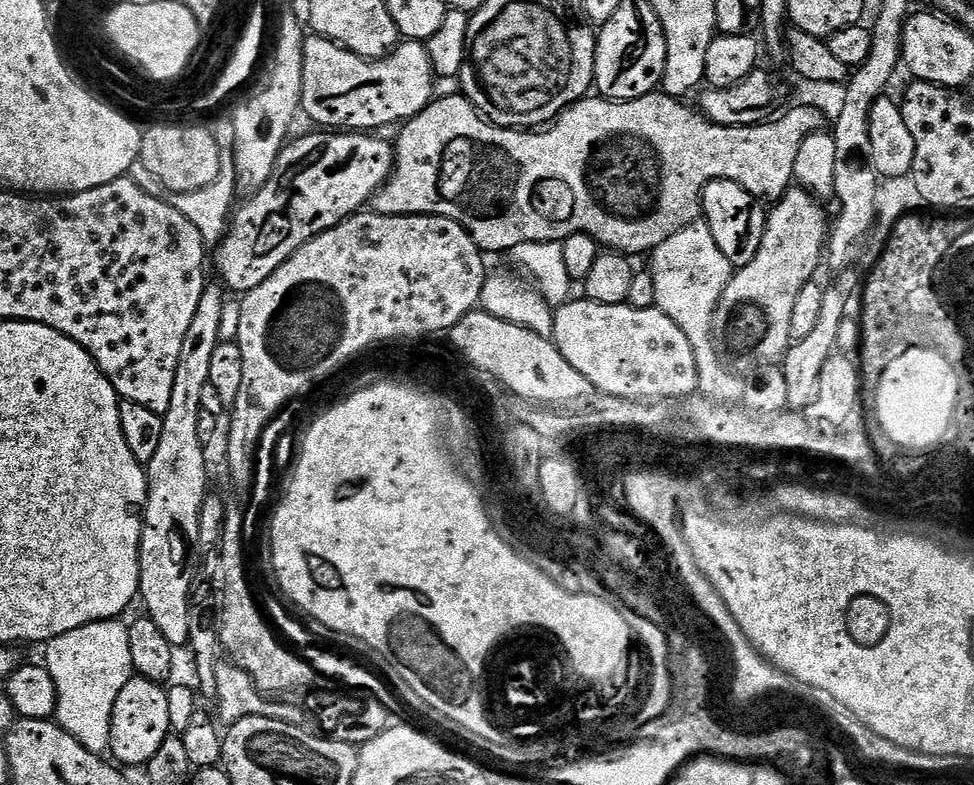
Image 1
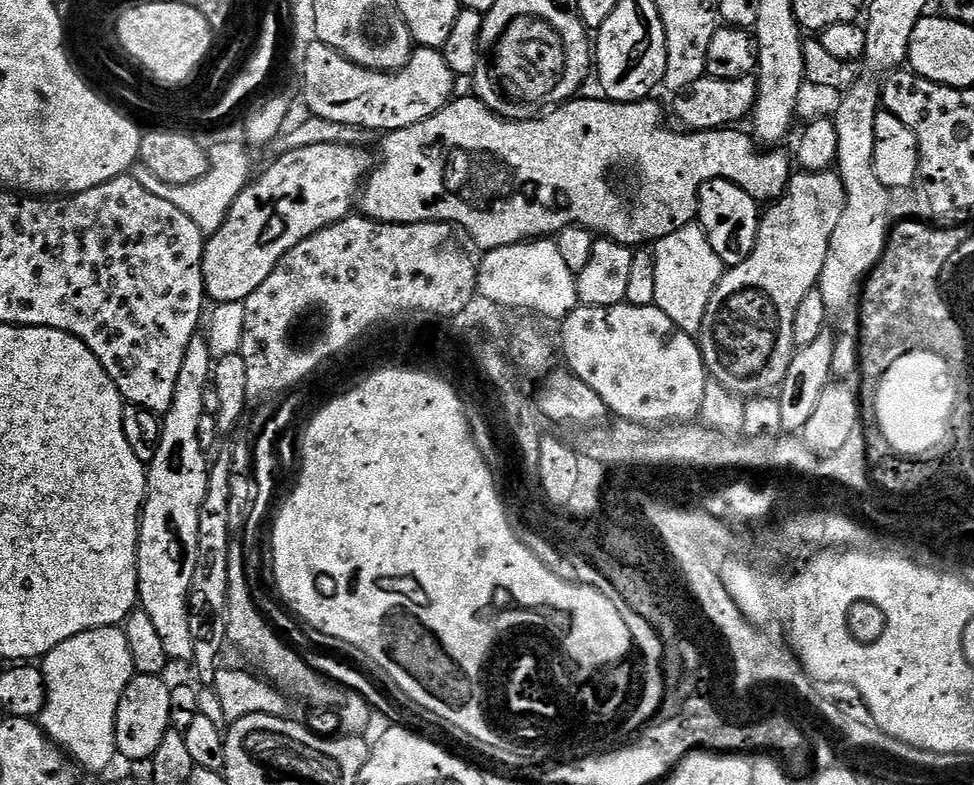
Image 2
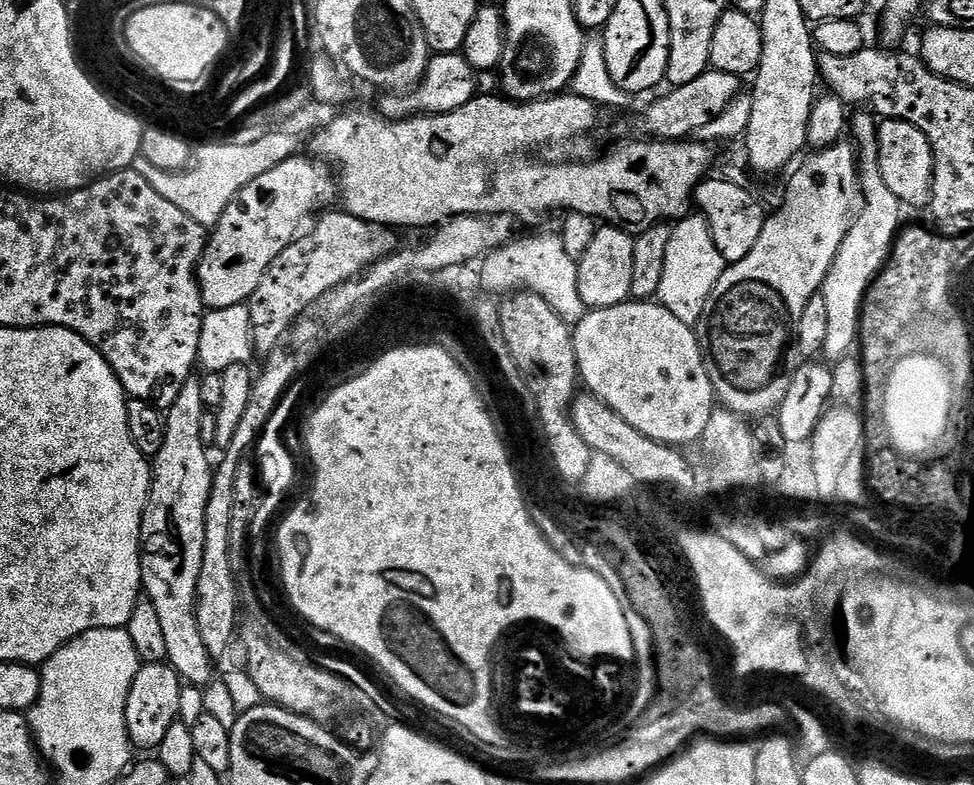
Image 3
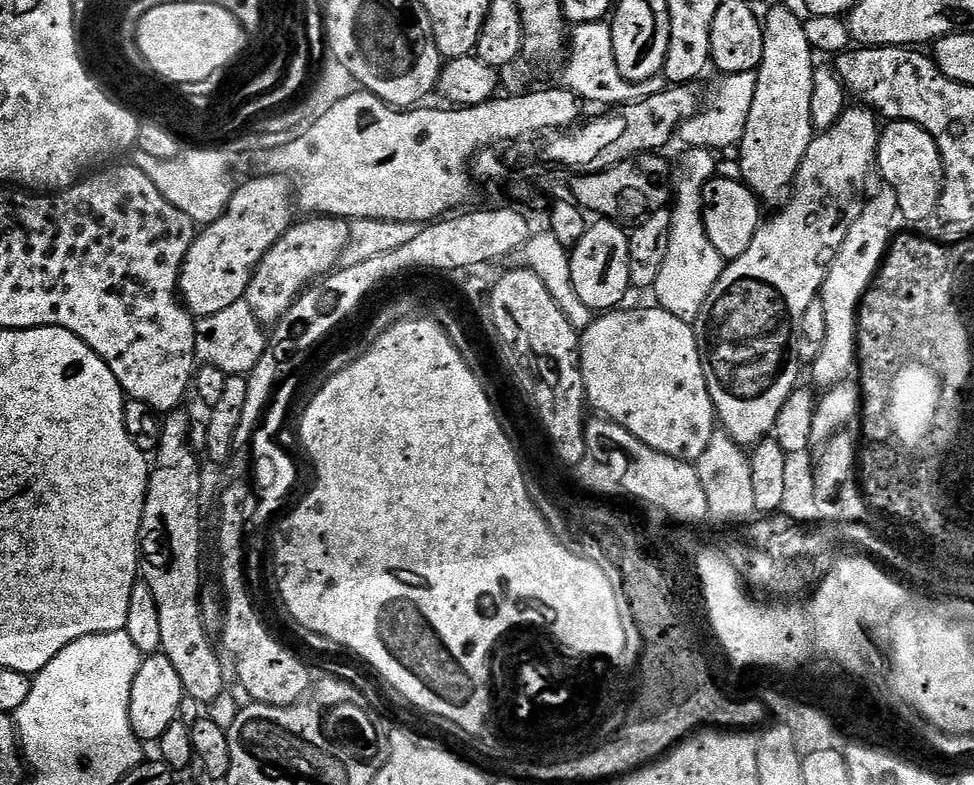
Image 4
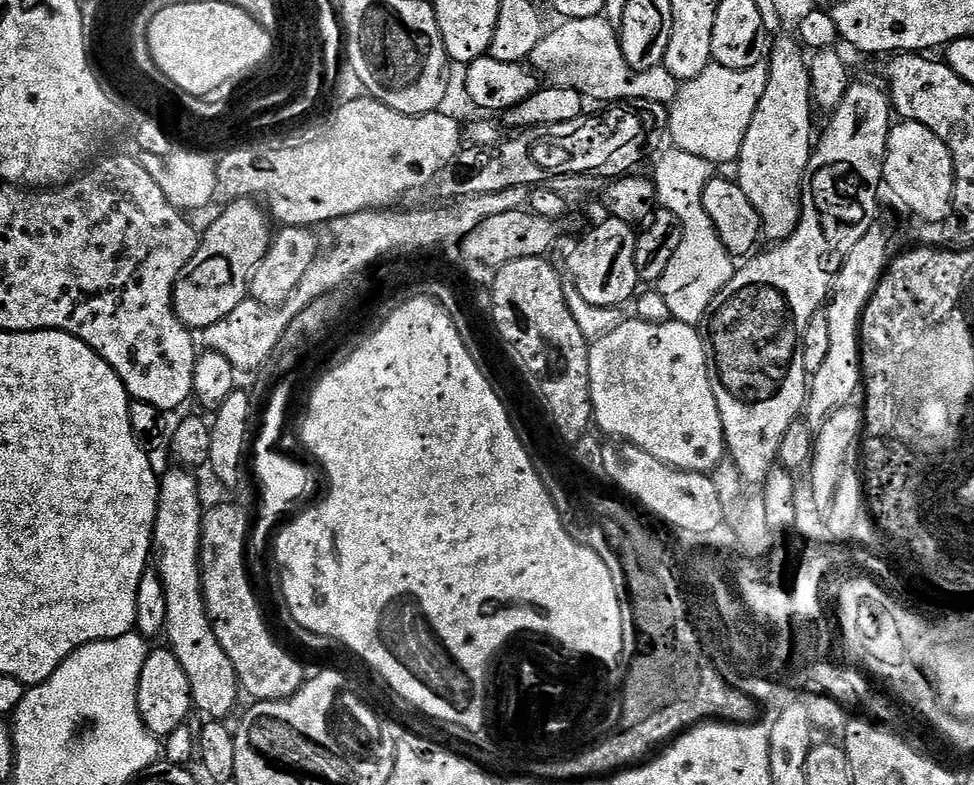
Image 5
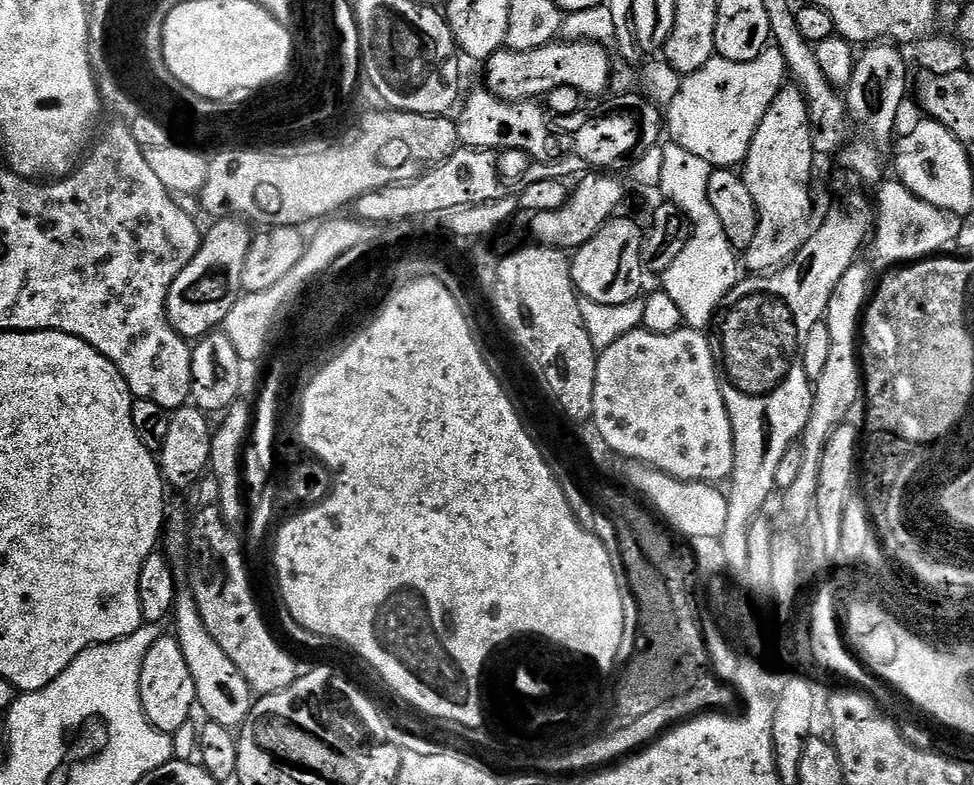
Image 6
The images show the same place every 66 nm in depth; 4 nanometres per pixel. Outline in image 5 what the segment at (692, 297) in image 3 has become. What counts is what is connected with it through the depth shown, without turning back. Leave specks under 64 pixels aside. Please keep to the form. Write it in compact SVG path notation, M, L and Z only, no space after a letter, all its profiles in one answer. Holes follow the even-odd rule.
M673 146L668 150L655 157L656 200L660 208L670 210L680 220L680 241L678 250L674 250L674 258L670 258L670 266L666 266L666 274L658 281L658 290L662 298L666 298L666 306L670 306L671 319L696 326L703 321L718 290L730 282L737 265L726 246L722 246L714 222L710 222L710 214L706 214L704 187L714 178L713 163Z

